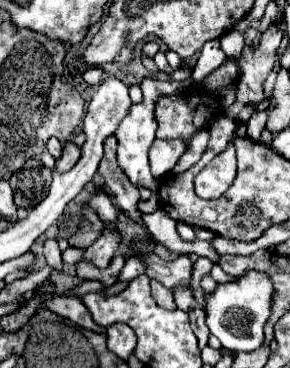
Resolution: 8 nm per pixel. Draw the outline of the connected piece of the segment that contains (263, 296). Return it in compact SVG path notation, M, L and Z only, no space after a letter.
M247 270L233 282L217 284L215 292L205 294L205 324L209 332L231 352L257 350L263 344L263 328L271 316L273 292L273 280L259 270Z

